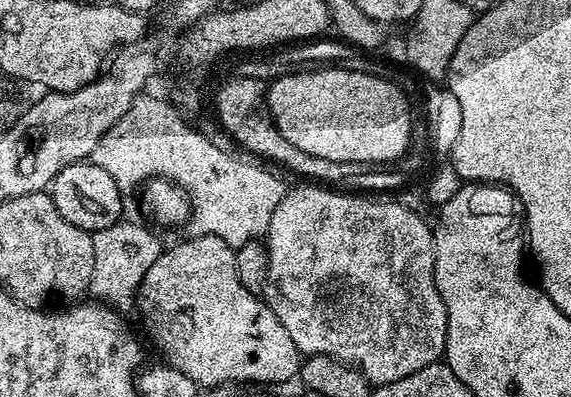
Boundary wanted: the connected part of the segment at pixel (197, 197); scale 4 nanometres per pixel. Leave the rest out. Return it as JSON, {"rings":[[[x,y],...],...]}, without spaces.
{"rings":[[[140,96],[136,98],[135,102],[131,107],[129,108],[129,112],[125,112],[125,116],[121,116],[121,120],[117,120],[117,124],[113,124],[113,128],[109,128],[109,132],[105,132],[105,136],[100,140],[100,142],[97,144],[97,148],[93,148],[93,152],[91,153],[90,161],[93,164],[97,164],[97,168],[105,168],[105,172],[109,172],[109,176],[113,176],[113,180],[118,184],[119,189],[124,192],[130,192],[130,190],[138,191],[140,187],[142,187],[144,184],[151,181],[153,178],[165,178],[168,182],[173,182],[175,185],[180,186],[182,190],[187,194],[188,198],[191,199],[191,216],[189,221],[186,223],[185,230],[188,235],[191,236],[218,236],[221,240],[225,240],[225,244],[229,244],[230,246],[234,246],[236,248],[241,247],[245,245],[247,242],[253,242],[259,239],[262,239],[264,235],[267,233],[267,229],[269,228],[269,220],[273,220],[273,212],[277,208],[277,204],[281,204],[281,200],[283,199],[283,195],[285,193],[285,185],[283,186],[283,182],[281,179],[278,178],[277,175],[274,174],[271,170],[266,170],[263,165],[260,164],[258,161],[255,160],[249,160],[251,162],[246,162],[245,159],[239,158],[240,155],[238,153],[230,154],[229,152],[221,152],[221,148],[216,148],[215,145],[212,144],[209,140],[205,140],[205,136],[201,136],[199,133],[197,133],[192,126],[187,125],[187,121],[182,118],[182,116],[175,111],[175,107],[171,105],[170,101],[166,97],[163,98],[147,98],[148,96]]]}

